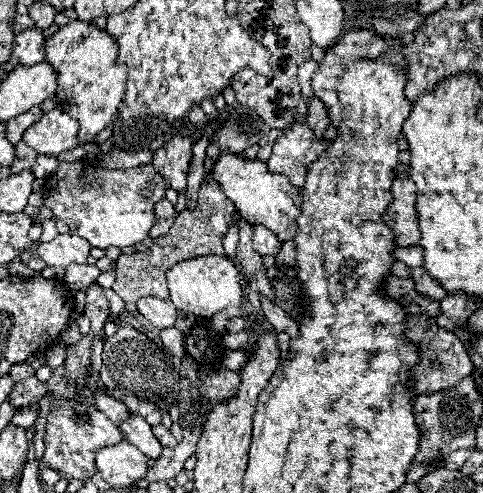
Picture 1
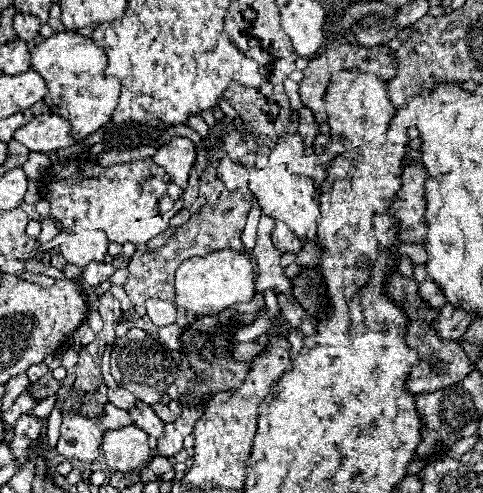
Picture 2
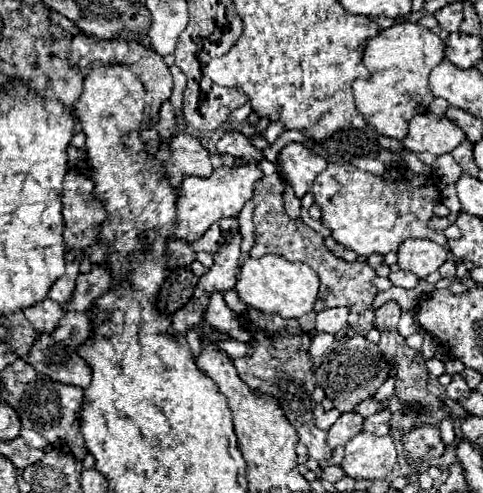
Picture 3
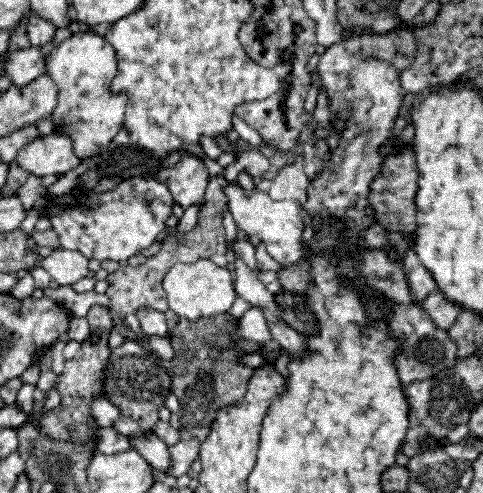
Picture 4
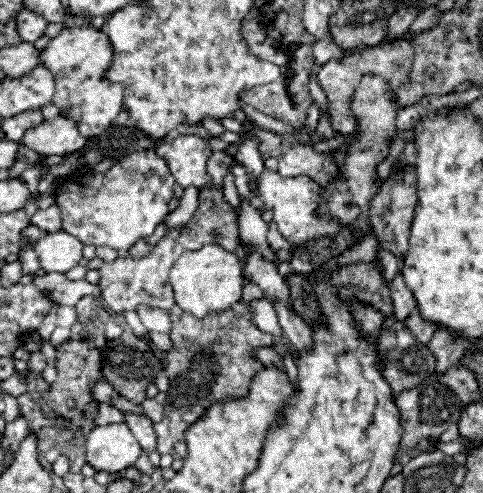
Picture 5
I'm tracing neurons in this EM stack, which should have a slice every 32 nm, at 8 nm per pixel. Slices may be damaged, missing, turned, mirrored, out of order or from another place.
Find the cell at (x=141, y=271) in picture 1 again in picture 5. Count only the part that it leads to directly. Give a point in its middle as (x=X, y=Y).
(x=128, y=283)

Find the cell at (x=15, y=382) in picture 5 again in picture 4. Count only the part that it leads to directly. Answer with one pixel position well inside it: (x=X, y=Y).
(x=7, y=418)

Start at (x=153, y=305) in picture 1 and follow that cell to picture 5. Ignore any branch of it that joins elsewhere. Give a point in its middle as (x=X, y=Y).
(x=155, y=321)

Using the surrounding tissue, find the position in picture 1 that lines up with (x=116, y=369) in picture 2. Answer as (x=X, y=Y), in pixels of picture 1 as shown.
(x=109, y=376)

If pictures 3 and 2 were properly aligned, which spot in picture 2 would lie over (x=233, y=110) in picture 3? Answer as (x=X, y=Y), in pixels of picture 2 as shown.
(x=240, y=111)

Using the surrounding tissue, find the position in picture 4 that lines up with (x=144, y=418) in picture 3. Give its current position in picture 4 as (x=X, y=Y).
(x=344, y=411)

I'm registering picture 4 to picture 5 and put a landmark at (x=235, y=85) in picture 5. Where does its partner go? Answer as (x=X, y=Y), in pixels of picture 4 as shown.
(x=233, y=102)

